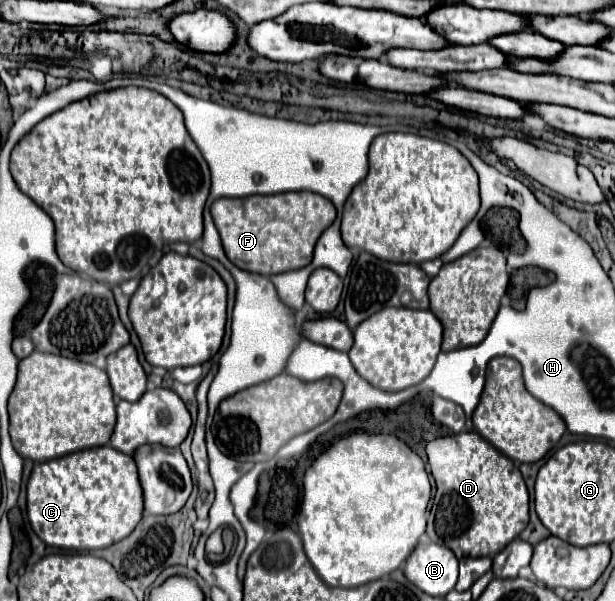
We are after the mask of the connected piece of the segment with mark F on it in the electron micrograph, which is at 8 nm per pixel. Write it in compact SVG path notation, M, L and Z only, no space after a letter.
M287 192L271 196L249 196L249 198L219 198L211 204L213 222L221 234L221 242L227 258L241 270L257 274L281 274L287 270L303 268L313 258L313 246L321 232L335 220L335 206L321 194L315 192Z

